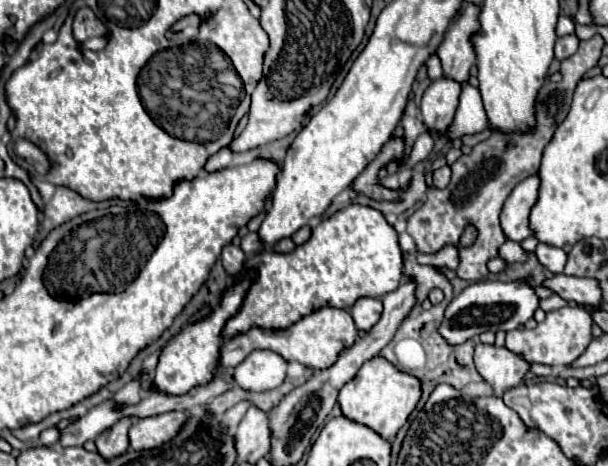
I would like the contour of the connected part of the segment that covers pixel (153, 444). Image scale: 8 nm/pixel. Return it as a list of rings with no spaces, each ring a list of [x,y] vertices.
[[[166,412],[136,420],[130,428],[130,446],[134,450],[152,450],[170,442],[186,422],[184,412]]]

